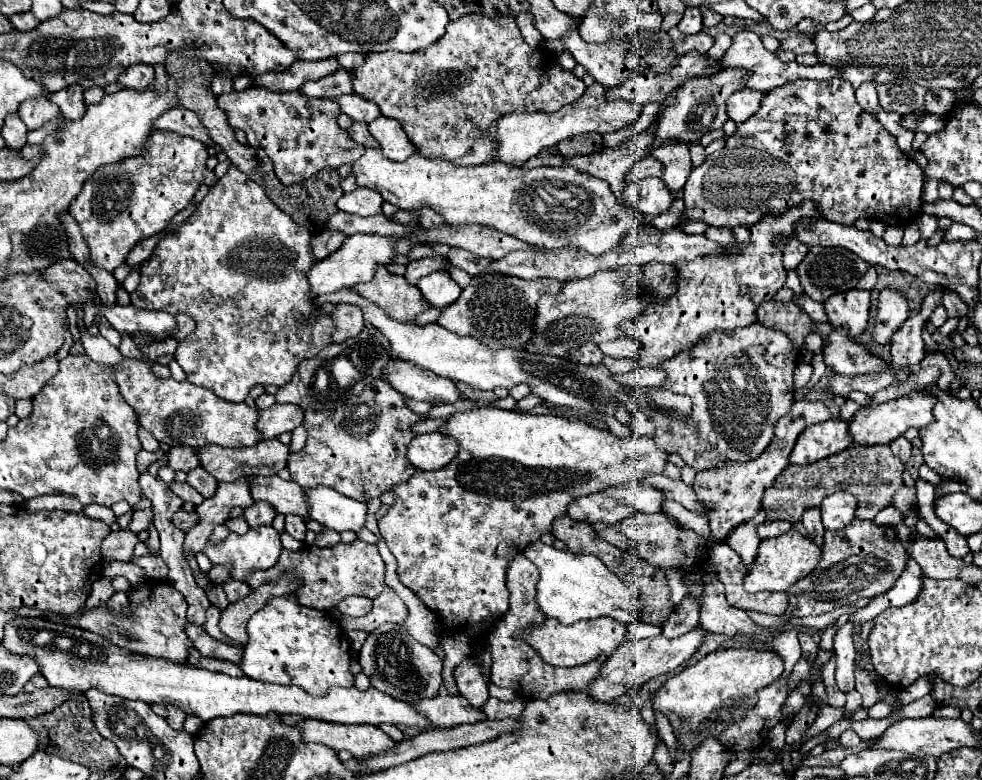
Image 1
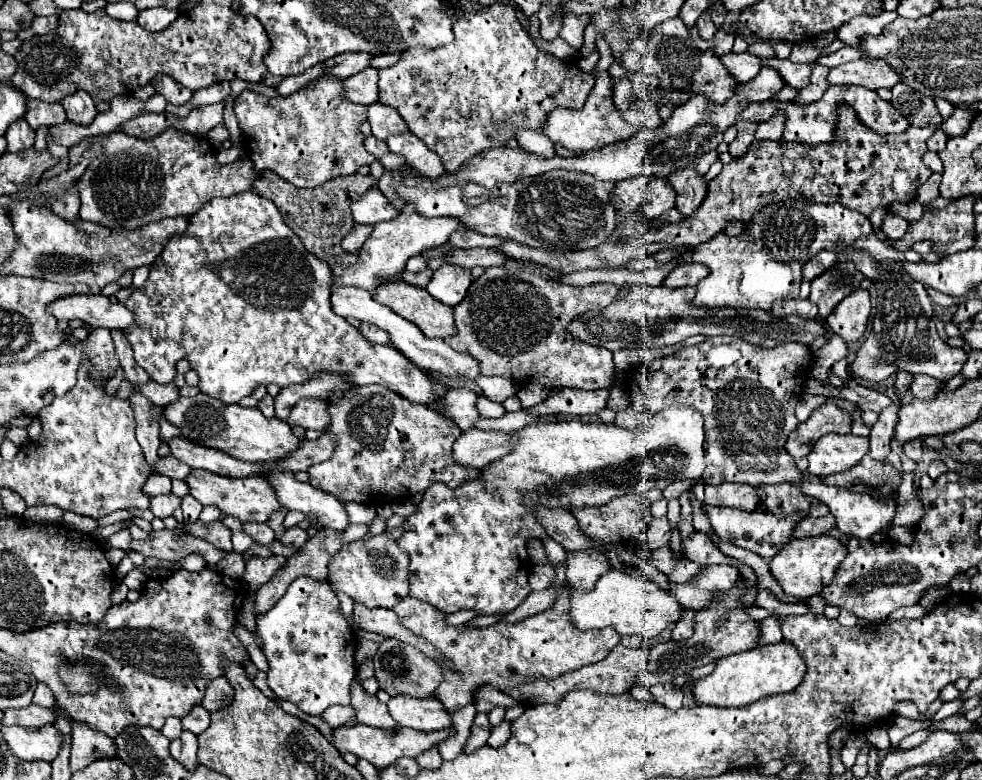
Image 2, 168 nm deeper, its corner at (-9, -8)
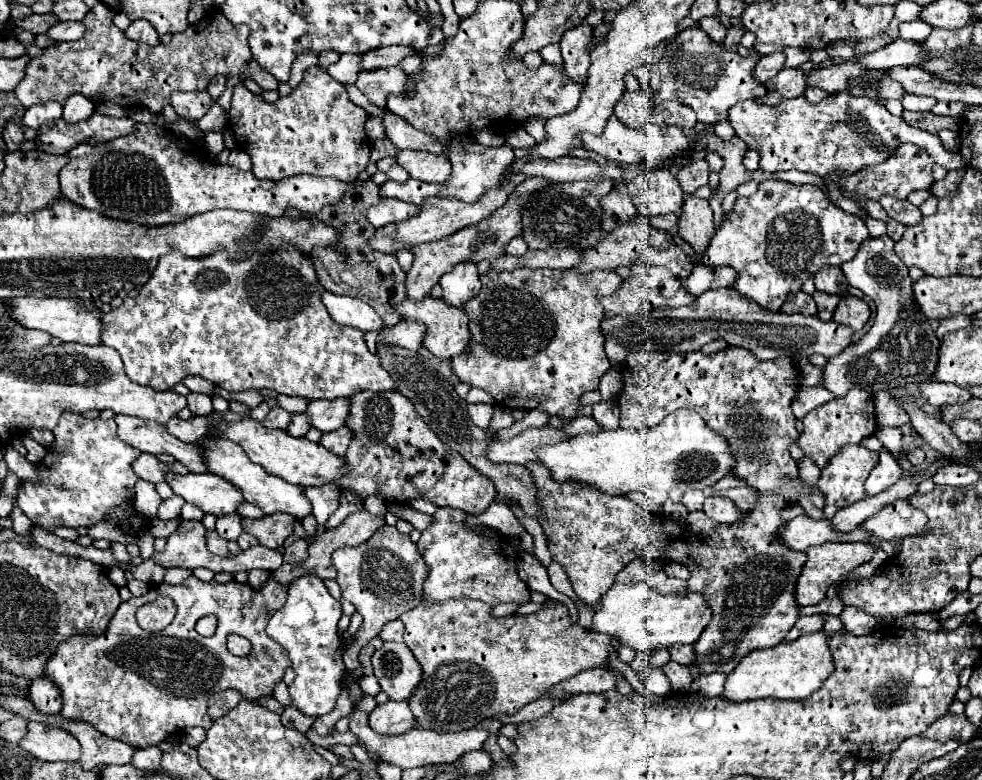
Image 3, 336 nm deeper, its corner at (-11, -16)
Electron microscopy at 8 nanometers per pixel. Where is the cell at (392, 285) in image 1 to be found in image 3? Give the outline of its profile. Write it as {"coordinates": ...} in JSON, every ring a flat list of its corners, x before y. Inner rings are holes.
{"coordinates":[[428,296,424,302,414,302,414,300,404,300,396,306,396,312,402,318,416,318,418,322,424,322,428,326,428,334,424,338,424,346,438,358,448,360,454,356,460,356,464,352,464,348,470,342,470,330,468,330,468,316,462,308,450,306,444,300,436,300,432,296]]}

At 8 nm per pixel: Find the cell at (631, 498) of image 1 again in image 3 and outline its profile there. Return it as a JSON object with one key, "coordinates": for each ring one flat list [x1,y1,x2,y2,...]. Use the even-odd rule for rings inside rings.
{"coordinates":[[528,462,526,468,530,470,530,476,536,486,536,500,540,500,544,512,544,520,540,520,540,524,548,538,548,550,552,554,552,560,566,570,574,592,588,606,602,598,602,594,614,584,614,576,634,558,678,562,690,570,692,576,688,578,688,588,692,592,704,594,712,608,712,620,708,628,702,632,700,640,694,644,696,660,702,660,698,664,698,670,702,674,730,674,748,652,780,644,788,630,800,618,794,588,806,564,806,552,796,552,788,548,784,542,780,542,780,528,788,524,780,516,780,512,792,506,792,502,782,494,758,492,754,504,756,508,752,508,742,522,718,524,712,532,692,532,686,520,650,514,626,496,610,496,590,484,576,484,570,480,558,482,552,478,550,470,540,462]]}

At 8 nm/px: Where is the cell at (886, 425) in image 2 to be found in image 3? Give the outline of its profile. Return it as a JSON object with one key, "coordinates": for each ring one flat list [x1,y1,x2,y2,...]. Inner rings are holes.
{"coordinates":[[884,448,880,452,880,462,878,466,870,472,864,488,866,488,866,494,868,496,876,496,878,492,890,488,892,484,896,484,902,476,902,468,898,466,898,462,892,458,892,454]]}

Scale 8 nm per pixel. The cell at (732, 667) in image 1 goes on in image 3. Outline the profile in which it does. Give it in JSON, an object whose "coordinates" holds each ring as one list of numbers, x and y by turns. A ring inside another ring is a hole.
{"coordinates":[[804,634,792,642,780,642,774,648,752,650,740,660,734,672,728,674,726,690,722,696,744,702,756,698,782,698,782,700,804,700,814,694,824,680,834,672,834,658,828,646,828,634]]}

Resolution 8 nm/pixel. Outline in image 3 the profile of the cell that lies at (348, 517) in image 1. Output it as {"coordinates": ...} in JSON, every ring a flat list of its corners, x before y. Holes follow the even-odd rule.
{"coordinates":[[204,436,198,442,198,446,202,448,202,456,204,456,204,464,206,464,208,472,234,484,242,492,244,500,250,504,256,504,264,514,286,512,286,514,292,514,296,518,304,518,312,512,312,504,308,502,308,498,304,496,304,492,298,486,292,486,286,480,280,480,278,476,264,472,264,468,250,462,250,458,242,452,242,448,236,442,226,440,226,438,220,440,220,438,206,438]]}

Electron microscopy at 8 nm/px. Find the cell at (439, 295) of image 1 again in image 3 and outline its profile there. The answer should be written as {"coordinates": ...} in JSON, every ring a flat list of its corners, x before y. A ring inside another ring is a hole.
{"coordinates":[[474,262,456,264,456,268,452,268,440,278,440,286,444,290,444,300,452,306,462,308,462,304,474,298,482,286,476,264]]}

